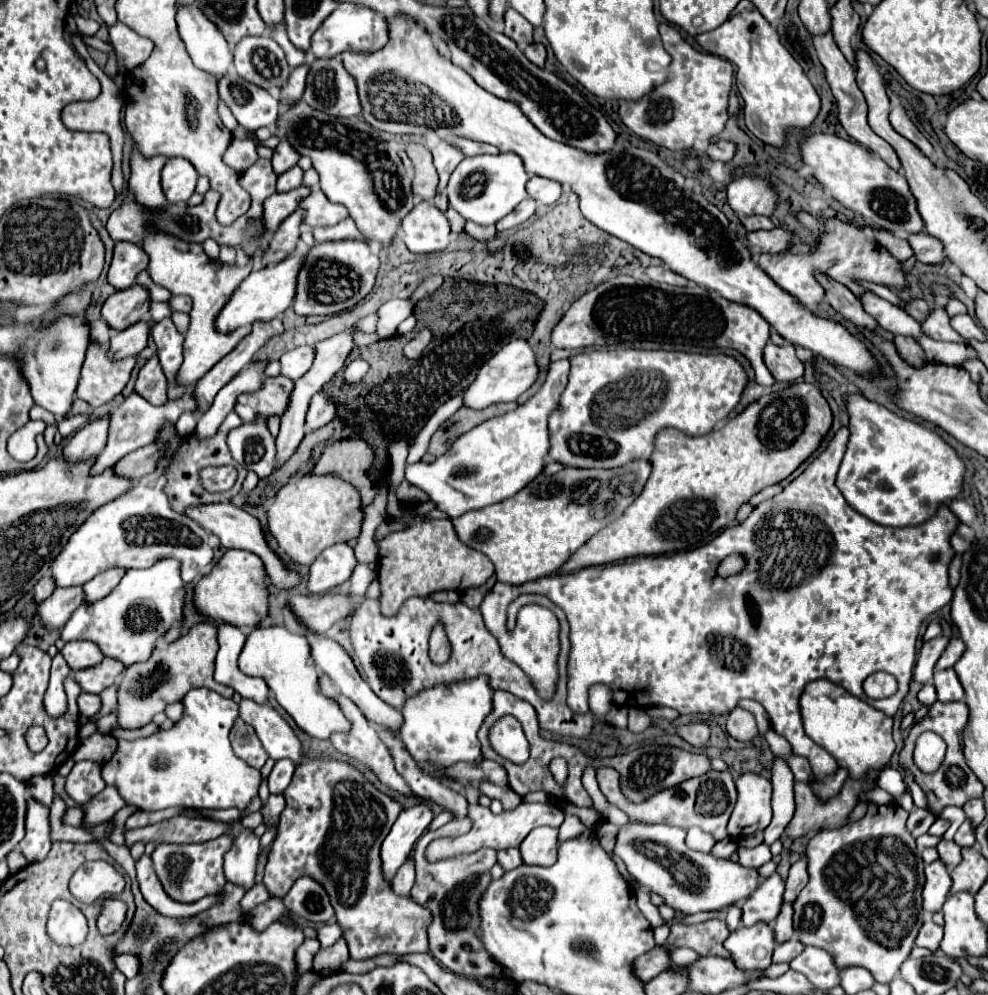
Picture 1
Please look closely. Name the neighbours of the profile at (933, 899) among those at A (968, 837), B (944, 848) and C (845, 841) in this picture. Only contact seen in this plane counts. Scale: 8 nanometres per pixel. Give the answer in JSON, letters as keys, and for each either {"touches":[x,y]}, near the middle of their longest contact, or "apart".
{"A":"apart","B":{"touches":[944,864]},"C":{"touches":[921,890]}}

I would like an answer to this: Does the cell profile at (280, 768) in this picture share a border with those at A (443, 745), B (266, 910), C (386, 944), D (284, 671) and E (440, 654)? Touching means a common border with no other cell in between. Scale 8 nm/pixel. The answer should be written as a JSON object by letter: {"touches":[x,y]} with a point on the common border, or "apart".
{"A":"apart","B":"apart","C":{"touches":[290,780]},"D":"apart","E":"apart"}

